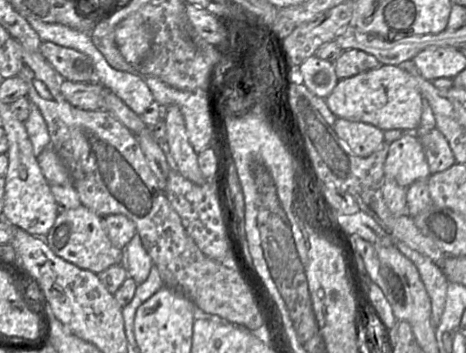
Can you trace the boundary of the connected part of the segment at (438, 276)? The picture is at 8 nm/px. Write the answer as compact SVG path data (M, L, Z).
M395 241L395 246L416 266L431 301L432 325L437 327L445 308L449 281L441 268L429 257L410 249L401 241Z

